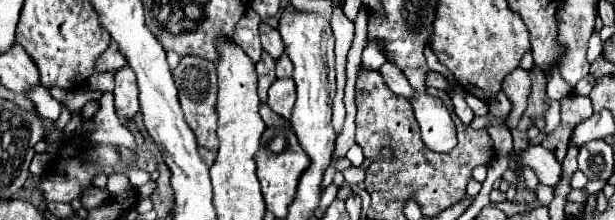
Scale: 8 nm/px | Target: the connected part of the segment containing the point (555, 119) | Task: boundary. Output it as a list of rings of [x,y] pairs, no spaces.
[[[553,100],[550,102],[550,108],[545,115],[545,123],[545,128],[540,131],[540,134],[536,138],[529,139],[528,145],[541,144],[545,136],[560,124],[560,101]]]

